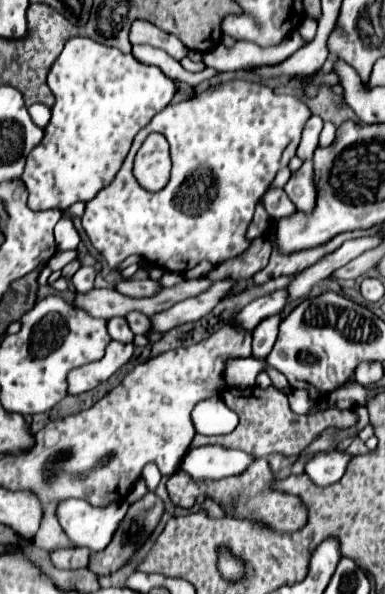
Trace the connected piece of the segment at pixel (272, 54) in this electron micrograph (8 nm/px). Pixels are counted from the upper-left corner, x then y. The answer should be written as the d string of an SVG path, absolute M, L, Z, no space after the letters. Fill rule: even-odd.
M294 30L290 36L282 40L282 44L260 48L250 42L236 42L232 48L216 46L204 52L204 64L216 70L248 70L248 68L262 68L262 66L276 66L288 60L296 50L306 46L308 42L298 36Z

